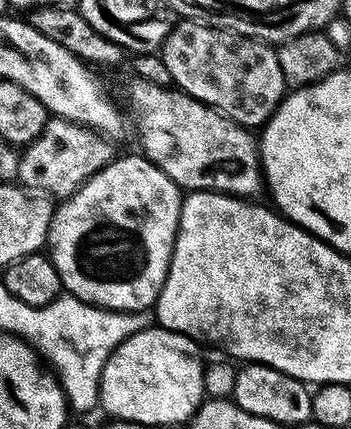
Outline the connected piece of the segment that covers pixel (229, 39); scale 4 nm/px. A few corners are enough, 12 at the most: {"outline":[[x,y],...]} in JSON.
{"outline":[[196,20],[162,55],[179,91],[249,130],[286,95],[276,48]]}

